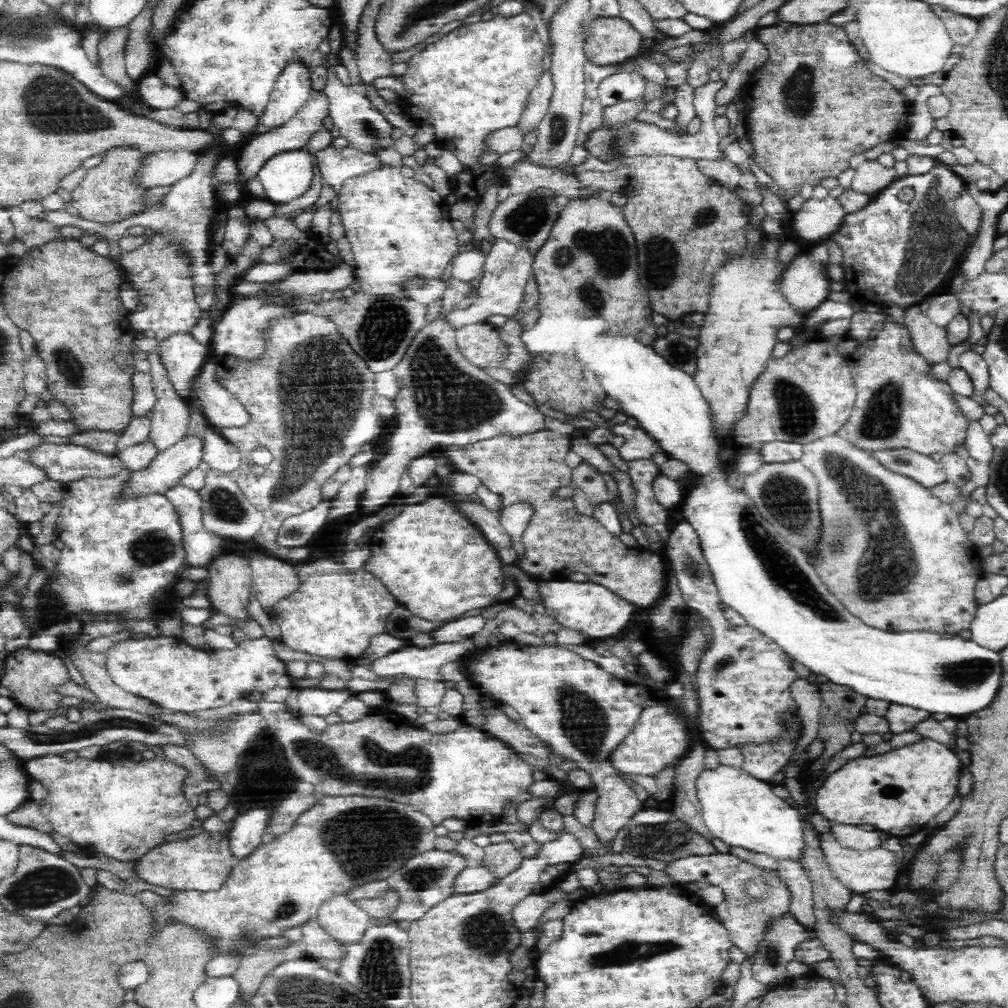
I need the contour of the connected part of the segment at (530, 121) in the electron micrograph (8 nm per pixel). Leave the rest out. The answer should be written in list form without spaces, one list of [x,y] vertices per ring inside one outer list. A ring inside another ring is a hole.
[[[551,68],[544,70],[540,76],[538,84],[534,88],[529,99],[528,107],[523,114],[518,127],[527,134],[532,128],[538,128],[540,120],[547,114],[551,104],[554,92],[556,91],[556,82]]]

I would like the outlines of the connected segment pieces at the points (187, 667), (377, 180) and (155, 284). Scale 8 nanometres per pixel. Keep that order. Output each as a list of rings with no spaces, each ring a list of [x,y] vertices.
[[[266,635],[259,639],[246,638],[232,650],[207,654],[190,648],[182,638],[162,636],[156,640],[127,639],[105,654],[109,675],[122,689],[166,708],[197,712],[227,705],[254,688],[266,692],[278,686],[276,682],[286,674],[285,663],[276,657],[273,642]]]
[[[380,162],[377,167],[361,175],[343,180],[333,203],[338,207],[338,218],[354,253],[354,276],[359,280],[361,290],[368,293],[400,295],[401,292],[397,290],[395,284],[402,279],[408,277],[439,279],[450,259],[461,249],[449,217],[451,205],[434,189],[415,179],[404,177],[400,173],[400,168]]]
[[[154,234],[132,250],[121,248],[118,256],[110,259],[118,267],[122,281],[138,292],[138,302],[144,305],[142,312],[128,316],[135,332],[150,329],[161,339],[171,332],[192,330],[203,310],[196,302],[192,275],[194,257],[192,249],[186,247],[184,237],[174,239],[174,235]]]

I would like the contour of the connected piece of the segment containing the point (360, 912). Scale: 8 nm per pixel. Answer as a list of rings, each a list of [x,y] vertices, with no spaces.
[[[344,893],[328,897],[320,904],[319,925],[342,944],[360,940],[369,925],[369,914]]]

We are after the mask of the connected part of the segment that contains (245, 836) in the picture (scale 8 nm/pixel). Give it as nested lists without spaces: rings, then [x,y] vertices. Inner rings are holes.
[[[250,808],[236,818],[229,818],[232,827],[228,833],[230,850],[236,858],[243,859],[260,845],[270,816],[268,808]]]

